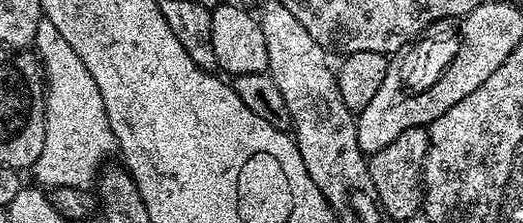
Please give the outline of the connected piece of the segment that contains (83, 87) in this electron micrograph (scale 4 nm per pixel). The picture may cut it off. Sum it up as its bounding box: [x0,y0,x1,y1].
[31,18,114,189]

